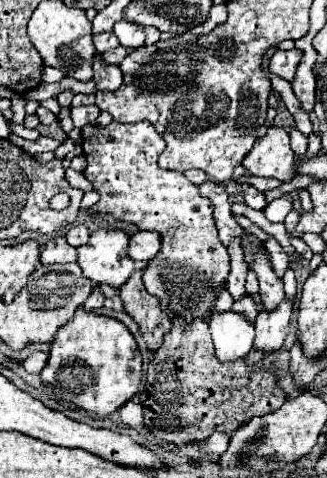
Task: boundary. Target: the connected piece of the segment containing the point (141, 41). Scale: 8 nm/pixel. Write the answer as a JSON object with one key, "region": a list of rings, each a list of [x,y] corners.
{"region":[[[119,20],[113,28],[113,32],[117,34],[119,42],[127,48],[139,48],[145,45],[145,34],[142,27],[138,24],[131,24],[125,20]]]}

